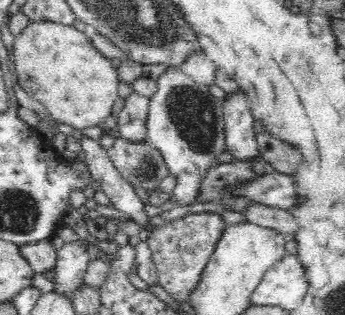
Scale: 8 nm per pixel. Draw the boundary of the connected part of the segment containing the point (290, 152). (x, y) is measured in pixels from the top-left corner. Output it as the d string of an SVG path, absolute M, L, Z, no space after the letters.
M266 132L258 133L256 142L258 142L259 155L269 163L271 171L294 175L298 163L302 161L301 153L296 151L295 147L274 139Z

